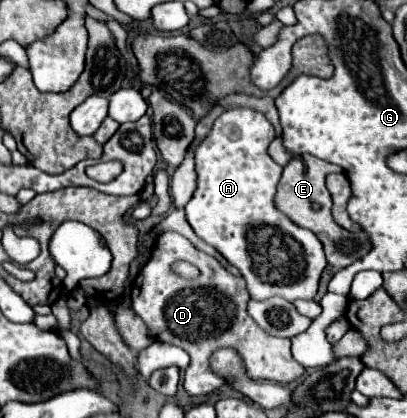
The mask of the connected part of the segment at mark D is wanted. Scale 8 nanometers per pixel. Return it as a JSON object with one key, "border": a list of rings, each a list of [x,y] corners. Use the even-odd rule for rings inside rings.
{"border":[[[162,233],[154,247],[152,257],[140,269],[134,279],[132,307],[144,319],[150,329],[150,337],[162,343],[178,345],[190,355],[190,365],[184,375],[184,389],[188,395],[208,395],[222,387],[226,381],[210,371],[208,359],[220,347],[234,347],[244,359],[246,371],[256,381],[278,381],[290,383],[304,373],[304,367],[292,357],[290,339],[268,335],[256,325],[248,315],[246,305],[250,295],[246,291],[244,279],[228,273],[214,257],[198,251],[180,233]],[[184,259],[200,269],[200,277],[184,279],[172,273],[172,263]]]}

